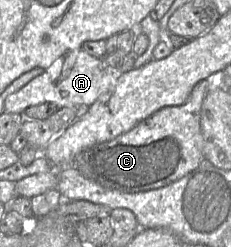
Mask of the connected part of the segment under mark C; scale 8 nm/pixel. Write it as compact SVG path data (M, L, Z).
M207 80L198 82L183 105L156 111L131 130L80 152L69 166L106 189L125 193L154 190L181 179L205 160L200 111L209 90Z

